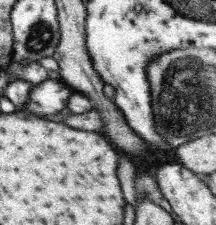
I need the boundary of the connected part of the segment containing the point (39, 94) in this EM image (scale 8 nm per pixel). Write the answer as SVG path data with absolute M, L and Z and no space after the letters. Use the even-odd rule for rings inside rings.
M46 78L42 82L30 87L24 108L26 108L28 112L32 112L32 114L38 114L38 116L42 116L42 114L58 114L60 110L64 110L66 98L68 98L72 92L73 90L62 80Z

